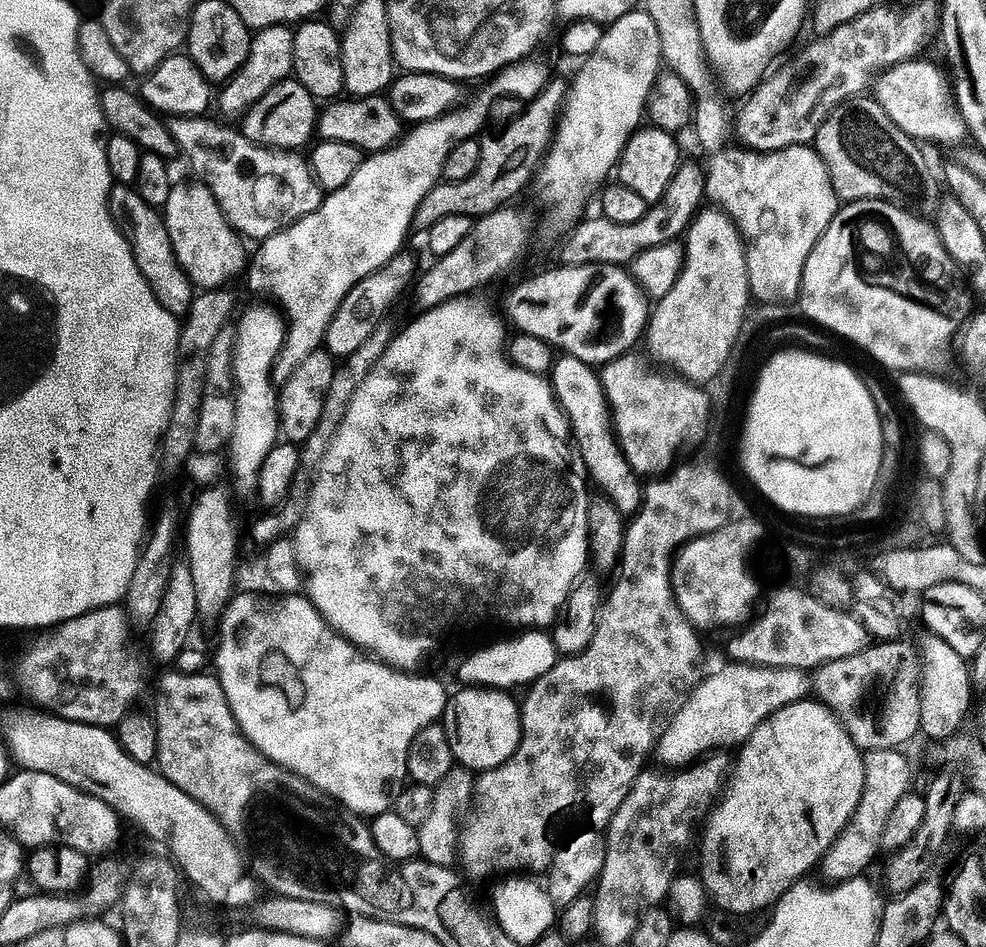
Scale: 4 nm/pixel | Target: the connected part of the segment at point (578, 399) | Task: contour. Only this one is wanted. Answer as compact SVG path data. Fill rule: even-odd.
M563 355L550 375L552 391L559 401L572 431L572 438L580 459L599 490L623 516L639 511L643 499L641 479L629 466L618 445L613 415L597 371L570 355Z

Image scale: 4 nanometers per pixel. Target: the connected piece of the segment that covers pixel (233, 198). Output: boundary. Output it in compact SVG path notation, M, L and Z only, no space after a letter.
M171 117L168 130L176 142L179 153L190 164L193 176L212 192L224 216L233 228L245 239L255 242L268 240L274 234L296 224L306 214L319 210L325 193L312 176L309 161L299 151L286 152L280 149L264 148L246 139L239 130L232 130L214 124L207 117Z

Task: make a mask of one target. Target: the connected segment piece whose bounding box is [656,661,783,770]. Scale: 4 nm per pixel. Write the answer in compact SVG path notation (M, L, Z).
M729 661L722 668L712 673L704 682L695 687L693 704L687 706L685 712L673 715L665 730L657 741L656 758L663 763L663 767L680 770L695 763L696 759L705 757L720 746L737 743L743 745L763 721L773 712L782 709L781 705L781 677L778 668L756 666L742 662Z

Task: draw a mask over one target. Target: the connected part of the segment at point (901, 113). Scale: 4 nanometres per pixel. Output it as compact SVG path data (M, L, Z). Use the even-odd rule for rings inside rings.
M917 58L881 73L872 87L873 99L876 99L899 128L918 142L934 142L948 148L967 141L970 131L968 124L955 106L951 81L932 62Z

